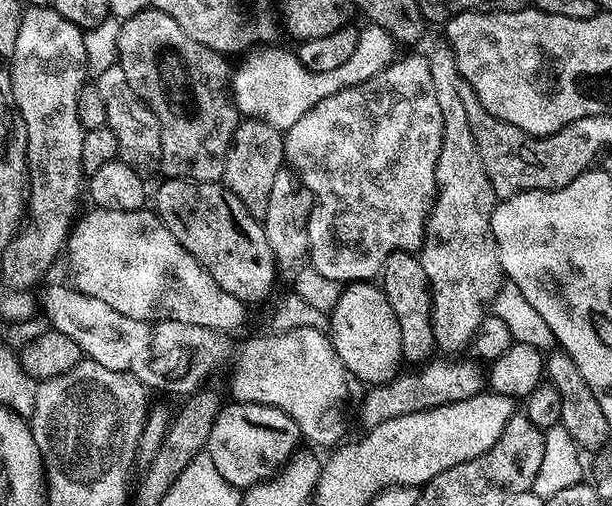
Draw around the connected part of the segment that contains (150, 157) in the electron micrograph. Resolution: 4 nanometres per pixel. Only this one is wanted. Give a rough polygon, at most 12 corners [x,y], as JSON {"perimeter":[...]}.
{"perimeter":[[114,64],[96,77],[118,160],[162,167],[160,123]]}

